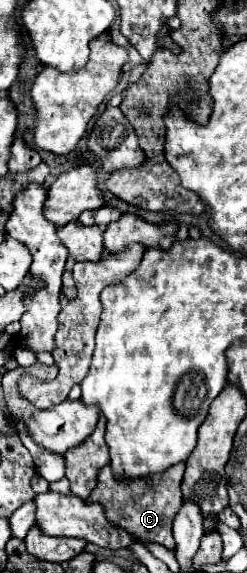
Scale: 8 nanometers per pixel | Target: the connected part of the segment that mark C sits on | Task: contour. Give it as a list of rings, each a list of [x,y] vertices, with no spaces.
[[[177,463],[175,467],[167,469],[161,475],[151,475],[145,479],[133,479],[129,483],[121,483],[119,479],[113,477],[111,467],[105,465],[99,471],[97,477],[97,487],[93,489],[93,493],[89,495],[89,503],[99,503],[105,509],[105,517],[125,529],[133,539],[137,541],[153,541],[159,543],[167,549],[175,547],[173,541],[173,519],[179,511],[179,507],[183,505],[183,497],[181,497],[181,479],[183,479],[183,471],[185,471],[185,463]]]

